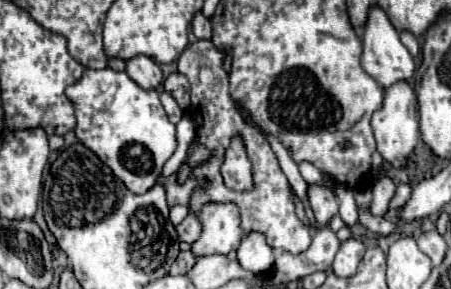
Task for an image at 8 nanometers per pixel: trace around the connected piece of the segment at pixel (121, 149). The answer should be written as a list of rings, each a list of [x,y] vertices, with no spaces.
[[[106,67],[84,69],[80,81],[66,87],[66,97],[76,111],[76,137],[94,151],[132,193],[146,193],[176,149],[176,127],[168,123],[158,91],[146,91],[124,71]]]

